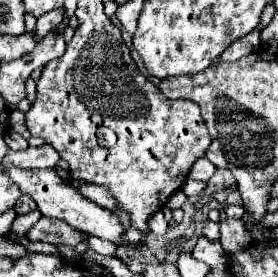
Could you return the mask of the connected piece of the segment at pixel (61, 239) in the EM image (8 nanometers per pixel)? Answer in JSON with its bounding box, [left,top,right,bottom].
[26,218,84,246]

